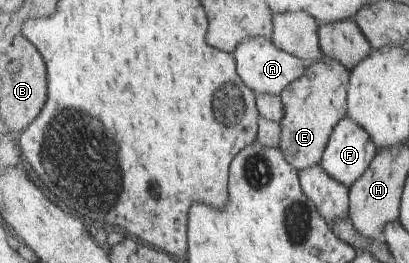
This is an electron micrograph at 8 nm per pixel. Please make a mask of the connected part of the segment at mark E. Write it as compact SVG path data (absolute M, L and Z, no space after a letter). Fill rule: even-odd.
M329 56L309 63L306 72L282 91L285 115L281 121L282 142L279 147L298 171L321 164L327 144L338 123L348 115L348 91L352 71Z

